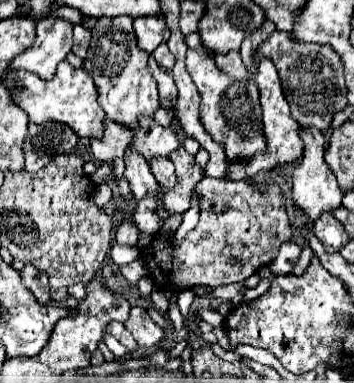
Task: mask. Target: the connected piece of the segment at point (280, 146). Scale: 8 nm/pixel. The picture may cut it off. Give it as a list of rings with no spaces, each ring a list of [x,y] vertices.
[[[263,58],[259,64],[259,74],[255,78],[257,86],[259,86],[259,94],[261,94],[261,108],[263,108],[263,132],[265,132],[265,140],[267,140],[267,148],[265,152],[257,152],[257,156],[253,156],[253,160],[249,160],[249,164],[243,168],[245,176],[255,176],[259,170],[271,170],[279,164],[293,164],[297,158],[301,158],[303,154],[303,142],[299,138],[299,124],[291,118],[289,112],[289,104],[283,96],[281,90],[281,82],[279,82],[279,74],[273,66],[271,60]]]

